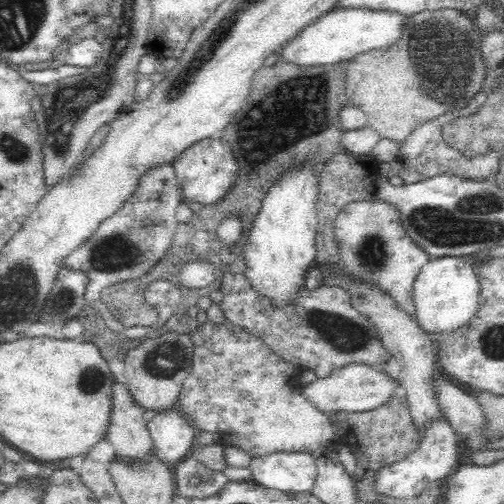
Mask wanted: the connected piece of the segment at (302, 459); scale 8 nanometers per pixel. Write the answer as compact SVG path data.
M278 452L263 457L253 458L250 463L253 480L258 484L286 490L291 494L310 491L316 480L316 465L310 453L304 452Z

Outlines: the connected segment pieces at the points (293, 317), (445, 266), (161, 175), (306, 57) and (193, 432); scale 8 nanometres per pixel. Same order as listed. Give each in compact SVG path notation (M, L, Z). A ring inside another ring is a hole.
M211 261L210 272L214 274L214 278L221 280L223 299L219 304L224 317L251 330L276 354L291 362L300 371L314 370L317 378L322 378L348 362L363 362L371 366L390 355L379 342L374 325L353 308L350 295L344 289L326 284L304 289L298 308L294 306L283 312L273 308L268 299L254 291L243 274L224 271L220 263L218 270L218 262L215 261L215 266L212 266Z
M443 256L431 258L426 265L418 272L413 284L412 301L414 304L413 318L431 336L438 339L451 332L457 331L462 326L467 325L468 321L474 317L478 311L480 285L473 271L473 262L466 262L463 256Z
M162 165L162 168L148 173L142 180L140 190L136 191L134 198L130 198L120 211L116 212L108 220L104 220L98 228L98 232L90 236L85 244L74 249L63 260L63 266L86 272L90 282L86 287L86 303L90 307L96 308L108 326L128 338L142 338L146 334L156 334L175 322L172 310L160 310L154 326L124 326L118 319L112 318L107 307L101 301L102 290L107 286L118 284L130 279L139 279L142 275L147 275L149 270L161 260L164 260L167 251L171 246L171 240L175 236L176 208L183 202L181 189L175 174L173 165ZM146 219L152 223L152 227L143 230L140 222Z
M332 8L316 20L306 24L278 49L278 60L301 67L336 64L348 61L360 52L392 44L400 36L404 16L394 12L376 12L368 9Z
M177 411L156 415L147 422L147 429L158 457L172 469L191 455L198 435L196 427Z

